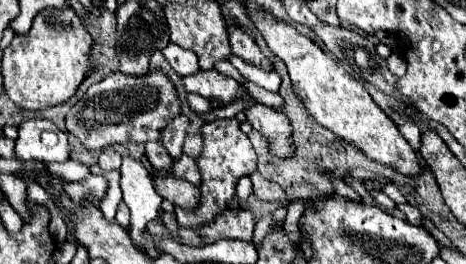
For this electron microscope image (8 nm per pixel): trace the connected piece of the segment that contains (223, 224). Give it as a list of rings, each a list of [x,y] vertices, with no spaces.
[[[227,209],[217,215],[211,225],[205,225],[201,229],[185,229],[173,219],[173,215],[165,215],[163,211],[159,213],[159,217],[169,227],[169,231],[181,235],[185,245],[207,245],[219,239],[251,241],[255,227],[255,215],[247,209]]]

